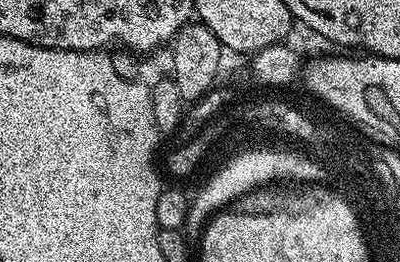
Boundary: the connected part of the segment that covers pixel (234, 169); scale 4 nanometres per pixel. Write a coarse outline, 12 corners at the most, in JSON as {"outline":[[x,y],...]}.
{"outline":[[257,145],[233,156],[192,196],[195,241],[231,201],[273,181],[323,183],[308,150]]}

